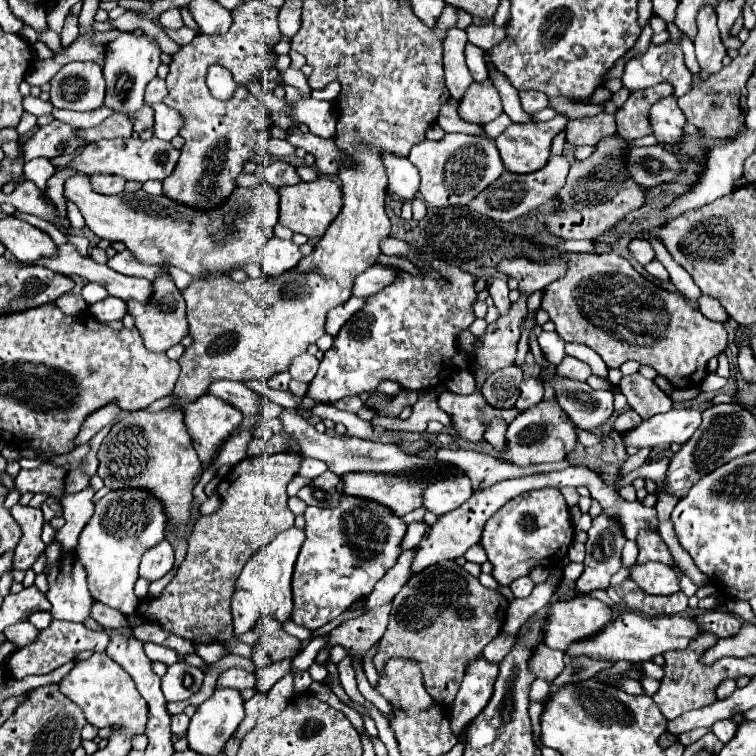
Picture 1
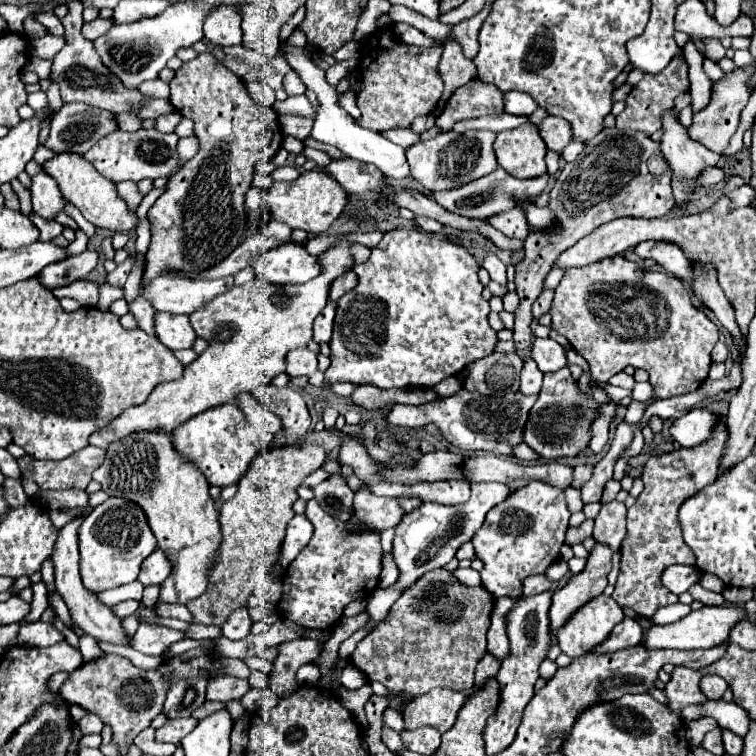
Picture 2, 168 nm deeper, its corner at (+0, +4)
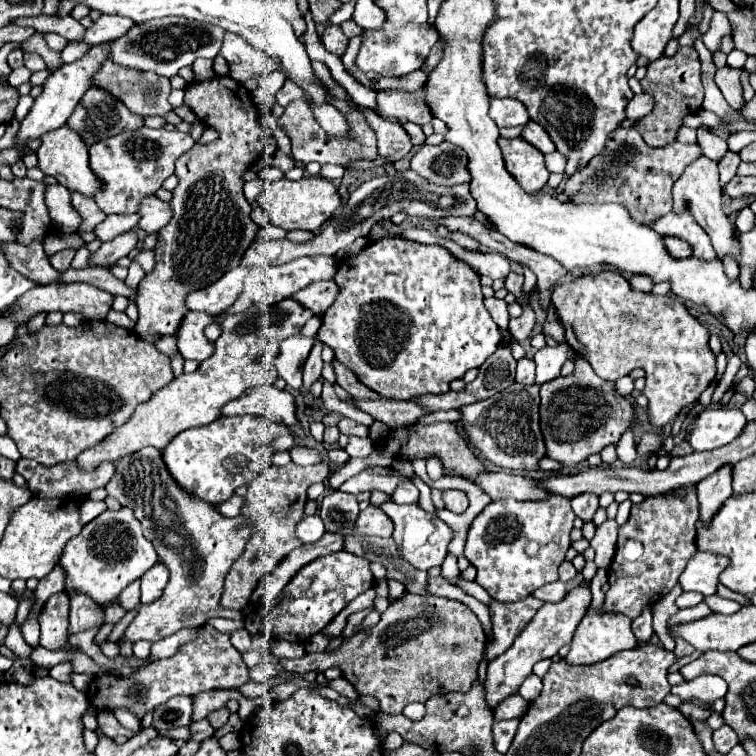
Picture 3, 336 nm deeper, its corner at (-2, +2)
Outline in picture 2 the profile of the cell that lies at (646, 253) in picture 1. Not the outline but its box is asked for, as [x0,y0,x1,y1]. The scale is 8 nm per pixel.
[635,242,691,280]

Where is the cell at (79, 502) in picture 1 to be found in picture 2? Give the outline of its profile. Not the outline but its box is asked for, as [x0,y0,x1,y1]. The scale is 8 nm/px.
[55,518,131,644]

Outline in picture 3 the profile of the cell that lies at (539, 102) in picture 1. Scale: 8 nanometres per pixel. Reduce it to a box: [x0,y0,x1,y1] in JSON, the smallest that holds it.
[489,98,529,128]

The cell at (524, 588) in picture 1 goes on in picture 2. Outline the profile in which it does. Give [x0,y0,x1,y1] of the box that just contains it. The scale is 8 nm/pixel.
[523,576,559,596]

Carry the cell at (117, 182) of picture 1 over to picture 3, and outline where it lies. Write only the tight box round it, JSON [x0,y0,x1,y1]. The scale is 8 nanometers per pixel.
[137,196,171,234]

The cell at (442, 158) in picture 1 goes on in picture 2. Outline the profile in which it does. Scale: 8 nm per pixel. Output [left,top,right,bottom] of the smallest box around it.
[407,130,499,190]

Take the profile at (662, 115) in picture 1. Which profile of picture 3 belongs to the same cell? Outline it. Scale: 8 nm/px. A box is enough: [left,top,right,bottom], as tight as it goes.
[673,156,739,260]

